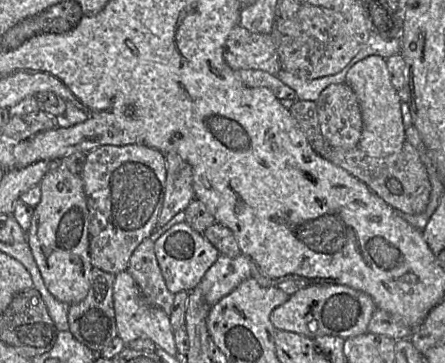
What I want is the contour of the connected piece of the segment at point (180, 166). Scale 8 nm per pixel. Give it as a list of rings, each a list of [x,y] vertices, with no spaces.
[[[178,154],[165,155],[166,189],[163,208],[158,218],[158,226],[167,224],[176,214],[183,212],[195,198],[193,171],[189,163]]]

